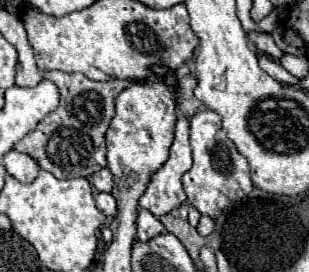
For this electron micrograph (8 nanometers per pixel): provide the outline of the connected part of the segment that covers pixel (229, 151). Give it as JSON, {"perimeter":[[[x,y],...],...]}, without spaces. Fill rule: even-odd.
{"perimeter":[[[211,109],[199,111],[191,117],[191,149],[193,167],[183,175],[183,187],[189,205],[197,207],[201,215],[217,219],[221,211],[247,197],[253,189],[249,161],[235,149],[233,141],[221,127],[221,115]]]}

